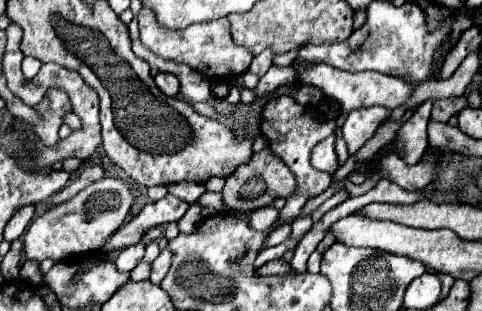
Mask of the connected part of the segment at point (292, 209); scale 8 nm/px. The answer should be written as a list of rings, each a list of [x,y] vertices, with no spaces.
[[[277,97],[277,99],[267,101],[267,105],[263,107],[261,133],[269,141],[271,153],[275,157],[279,157],[293,171],[293,175],[297,179],[299,191],[293,197],[289,197],[287,205],[281,209],[281,219],[283,221],[293,221],[311,197],[321,195],[331,185],[331,175],[323,173],[323,171],[317,171],[311,165],[311,151],[319,141],[323,141],[325,137],[335,133],[335,121],[319,121],[311,108],[299,105],[289,97]]]

